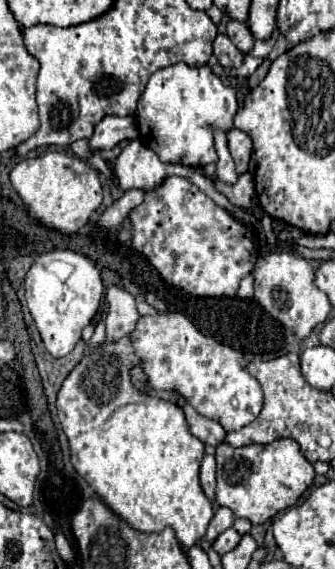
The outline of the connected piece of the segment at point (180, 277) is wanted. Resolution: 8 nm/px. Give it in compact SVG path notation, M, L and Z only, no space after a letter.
M170 176L152 192L146 192L144 202L136 206L128 218L132 220L132 246L142 252L150 264L160 272L164 282L180 288L192 296L236 296L238 282L252 272L256 262L256 252L252 244L252 230L238 222L226 208L218 206L212 198L198 190L186 178Z

